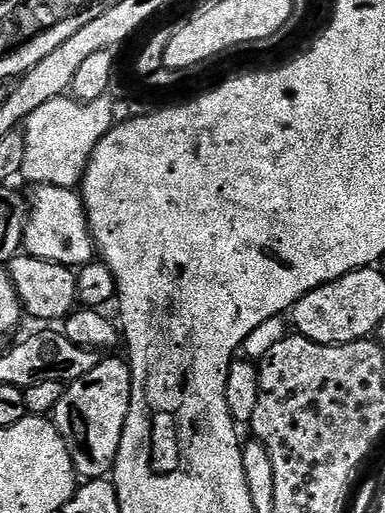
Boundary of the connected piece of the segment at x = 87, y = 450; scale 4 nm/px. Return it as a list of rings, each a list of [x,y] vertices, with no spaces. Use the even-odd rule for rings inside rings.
[[[100,358],[97,369],[85,373],[77,381],[66,384],[61,401],[53,416],[55,428],[71,448],[76,476],[105,479],[114,472],[117,449],[121,449],[121,433],[125,417],[129,417],[131,400],[131,365],[126,358]]]

